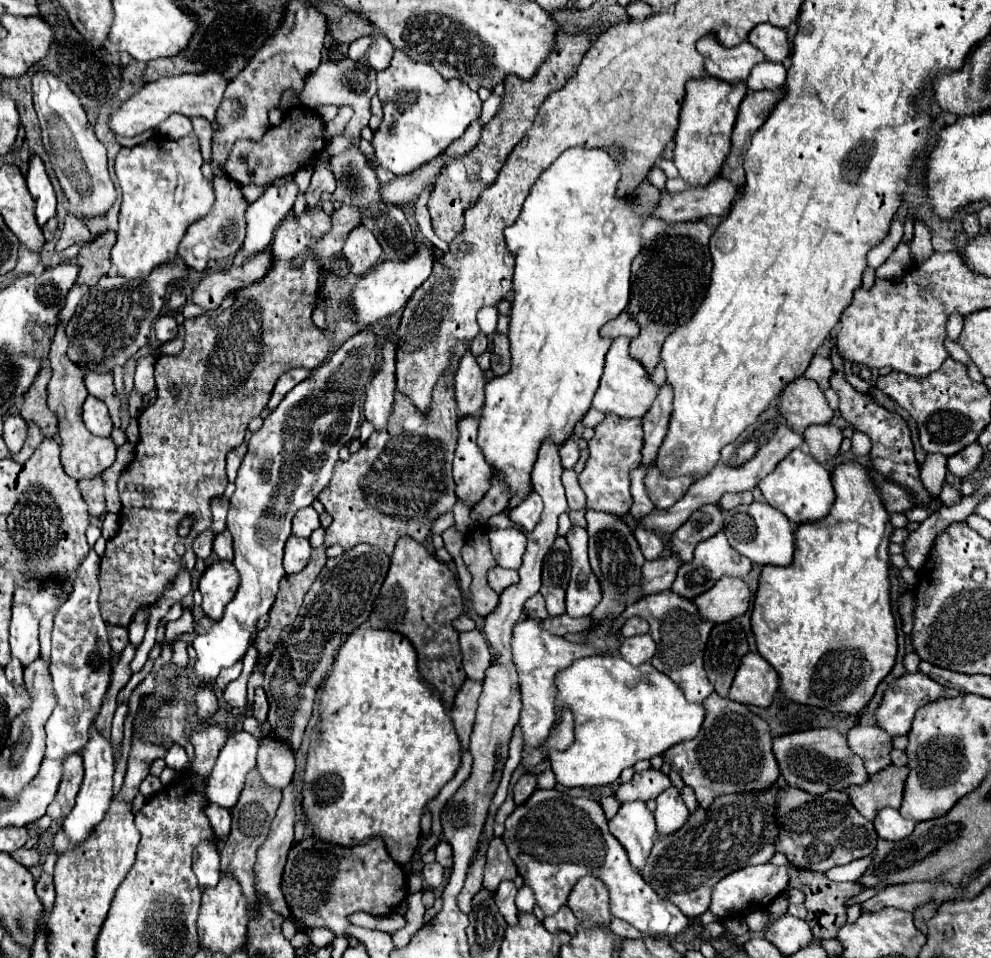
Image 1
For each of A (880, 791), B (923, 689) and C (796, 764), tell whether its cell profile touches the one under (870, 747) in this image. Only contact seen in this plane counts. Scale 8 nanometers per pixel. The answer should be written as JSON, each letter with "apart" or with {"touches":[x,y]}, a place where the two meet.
{"A":{"touches":[880,769]},"B":{"touches":[885,730]},"C":{"touches":[857,755]}}

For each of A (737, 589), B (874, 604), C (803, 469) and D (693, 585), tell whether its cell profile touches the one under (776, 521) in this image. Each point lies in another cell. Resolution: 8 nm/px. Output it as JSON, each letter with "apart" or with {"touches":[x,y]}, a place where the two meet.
{"A":"apart","B":{"touches":[793,553]},"C":{"touches":[781,513]},"D":{"touches":[735,548]}}

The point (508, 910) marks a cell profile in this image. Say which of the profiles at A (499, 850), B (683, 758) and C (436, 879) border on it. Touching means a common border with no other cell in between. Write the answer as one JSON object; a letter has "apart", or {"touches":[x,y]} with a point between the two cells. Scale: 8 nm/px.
{"A":{"touches":[502,881]},"B":"apart","C":"apart"}

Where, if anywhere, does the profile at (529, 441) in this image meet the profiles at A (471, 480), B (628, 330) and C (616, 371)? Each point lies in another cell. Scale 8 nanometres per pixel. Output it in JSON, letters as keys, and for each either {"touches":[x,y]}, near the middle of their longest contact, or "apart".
{"A":{"touches":[482,449]},"B":{"touches":[606,323]},"C":{"touches":[601,374]}}

